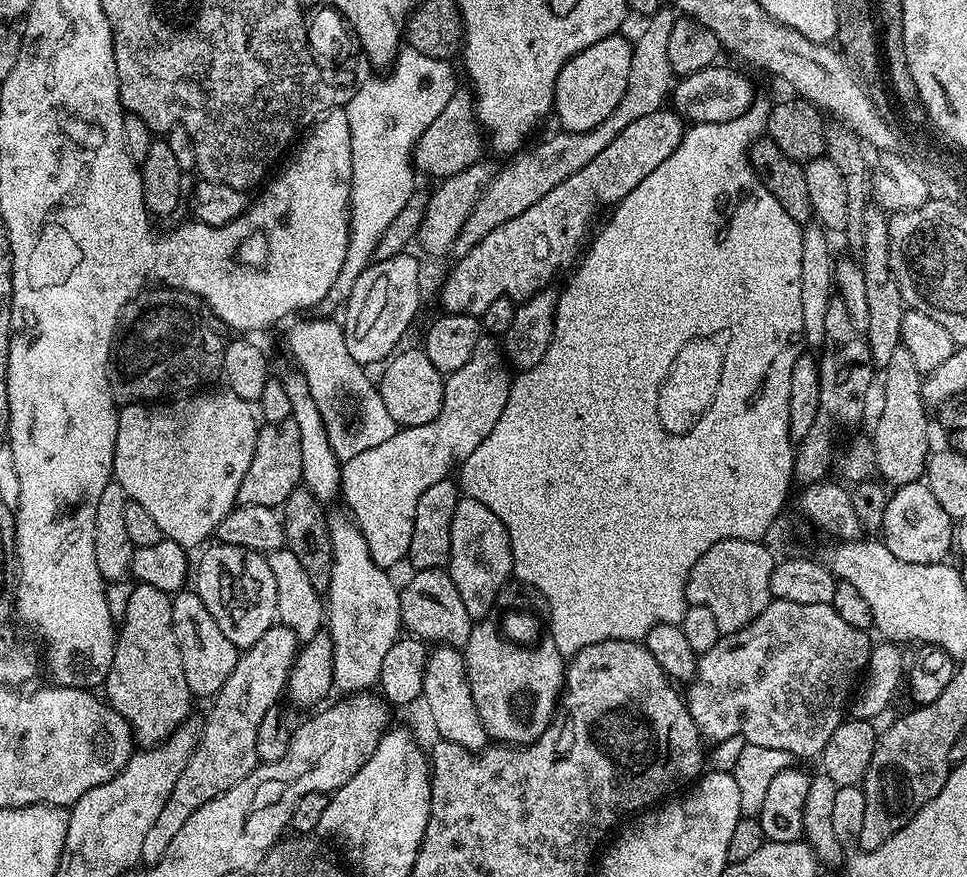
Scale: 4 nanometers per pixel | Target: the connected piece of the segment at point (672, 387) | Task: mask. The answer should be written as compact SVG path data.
M704 332L704 336L692 336L692 340L680 340L672 364L664 368L660 384L656 384L656 428L668 436L668 440L688 440L712 412L716 396L720 396L720 380L724 380L724 352L728 352L732 340L724 340L724 332Z

